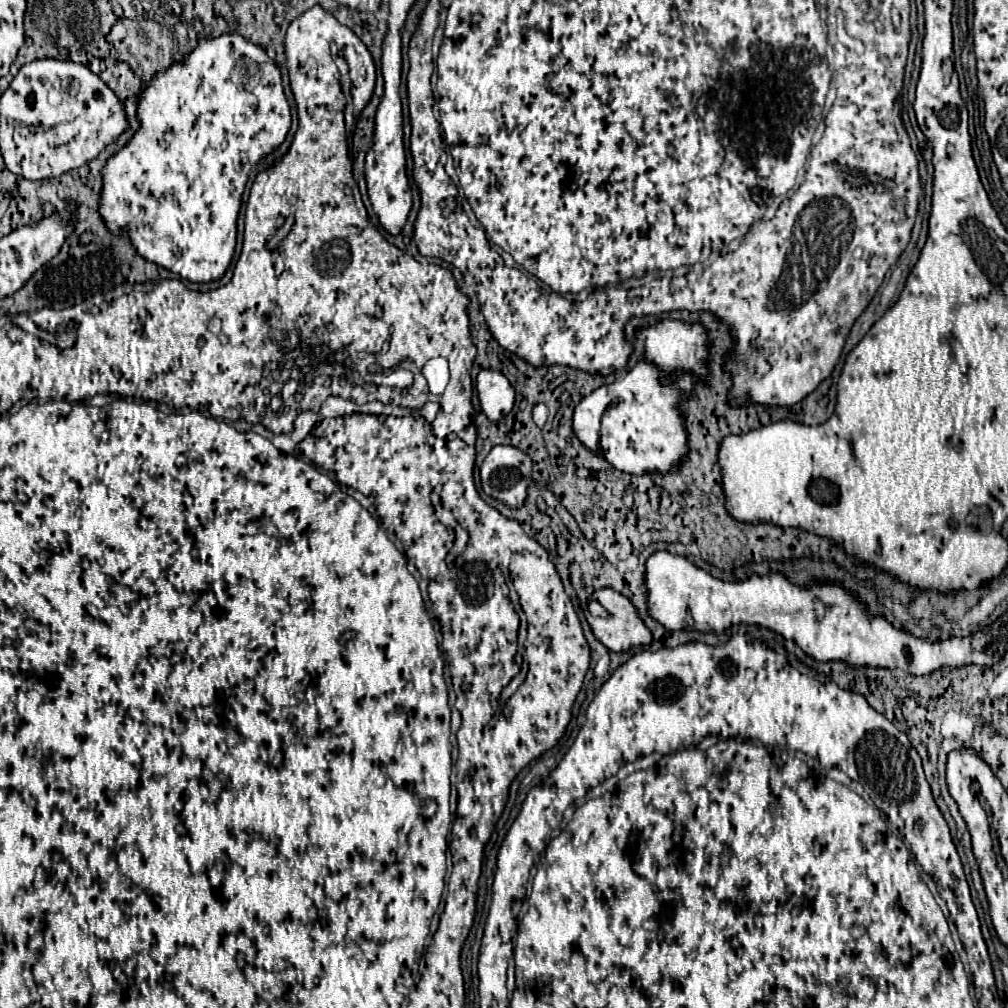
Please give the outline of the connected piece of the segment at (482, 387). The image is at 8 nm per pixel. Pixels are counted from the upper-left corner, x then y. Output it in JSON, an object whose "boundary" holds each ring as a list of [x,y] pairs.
{"boundary":[[[483,369],[477,375],[475,385],[477,385],[481,409],[489,417],[489,421],[499,421],[513,409],[515,391],[503,373]]]}

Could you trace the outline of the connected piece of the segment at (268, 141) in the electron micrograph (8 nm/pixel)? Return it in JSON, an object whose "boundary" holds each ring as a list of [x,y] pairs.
{"boundary":[[[233,31],[223,33],[215,39],[199,39],[195,49],[187,55],[187,59],[183,59],[183,63],[173,61],[167,69],[157,71],[151,81],[143,83],[143,87],[139,91],[139,101],[137,101],[137,117],[139,117],[139,131],[135,131],[131,141],[123,149],[119,149],[115,155],[111,155],[105,163],[105,167],[101,169],[103,187],[99,193],[99,209],[97,209],[99,217],[103,217],[109,231],[113,231],[113,233],[121,231],[123,235],[129,235],[131,245],[135,247],[137,255],[141,255],[143,259],[147,259],[155,265],[161,265],[191,283],[209,283],[209,281],[221,279],[233,259],[235,239],[237,239],[237,217],[239,217],[239,209],[241,209],[241,195],[243,195],[245,183],[247,183],[251,171],[259,165],[259,161],[263,157],[267,157],[269,153],[273,153],[285,141],[289,127],[291,127],[289,103],[283,93],[281,71],[279,71],[277,63],[267,55],[267,51],[259,43],[251,43],[249,39],[245,39]]]}

